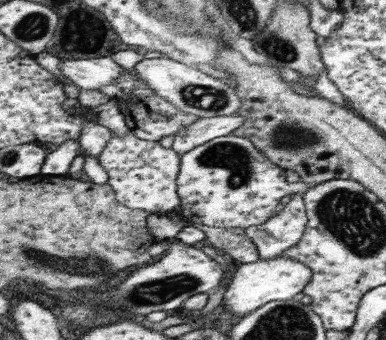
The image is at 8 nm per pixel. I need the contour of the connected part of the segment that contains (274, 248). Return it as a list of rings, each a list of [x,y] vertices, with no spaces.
[[[291,194],[290,201],[267,223],[246,230],[260,252],[260,258],[274,259],[303,240],[307,227],[303,194]]]

